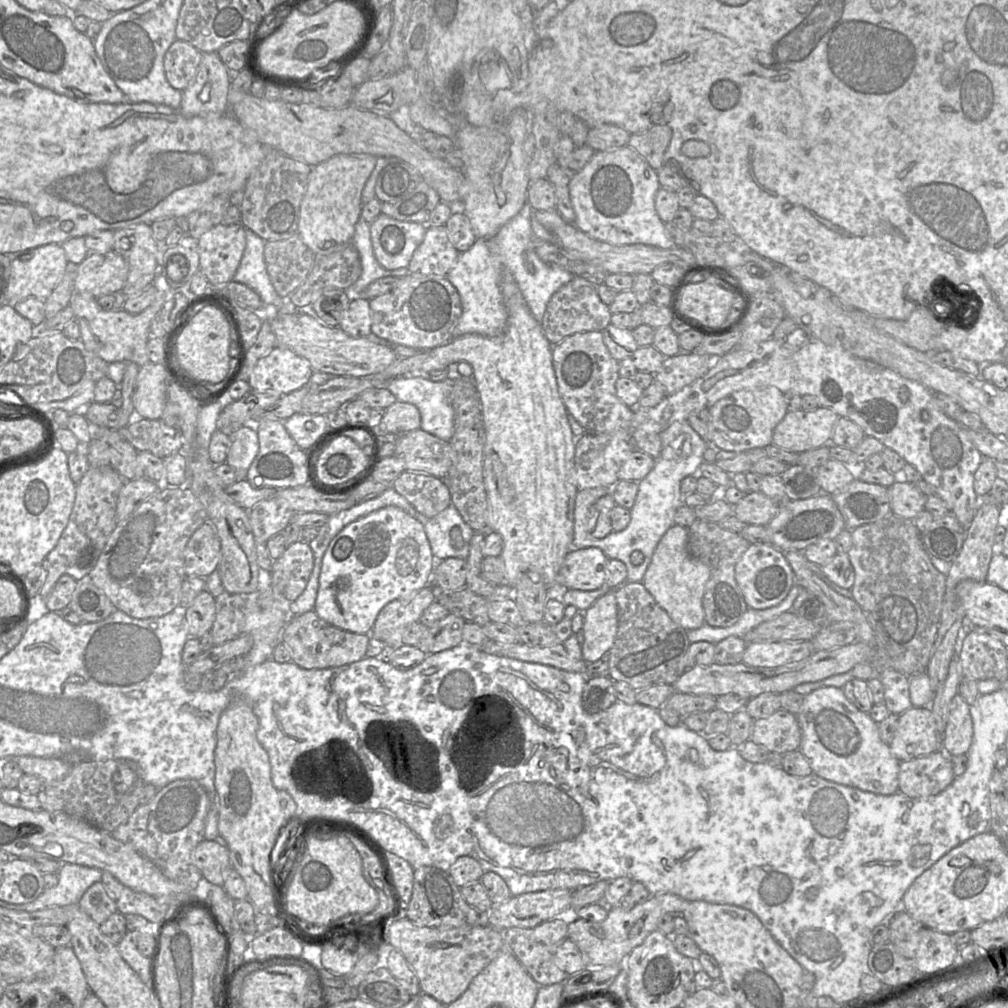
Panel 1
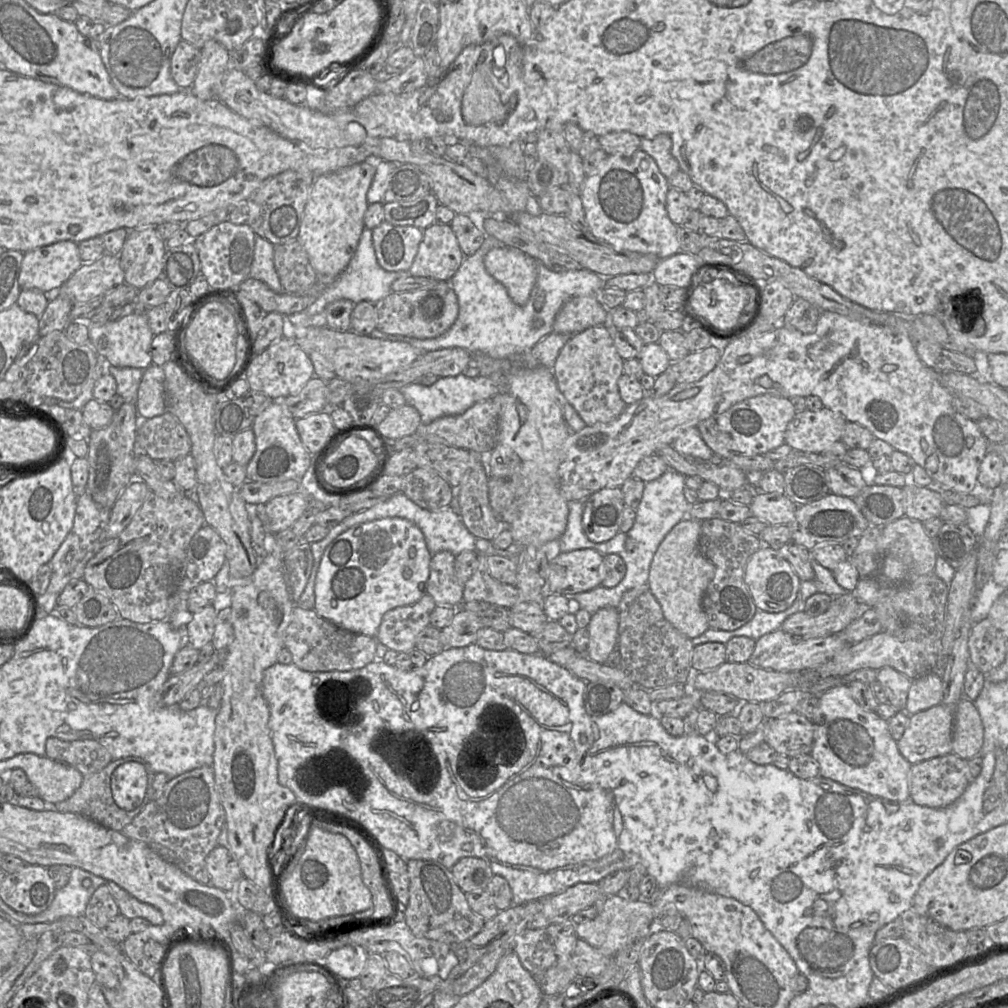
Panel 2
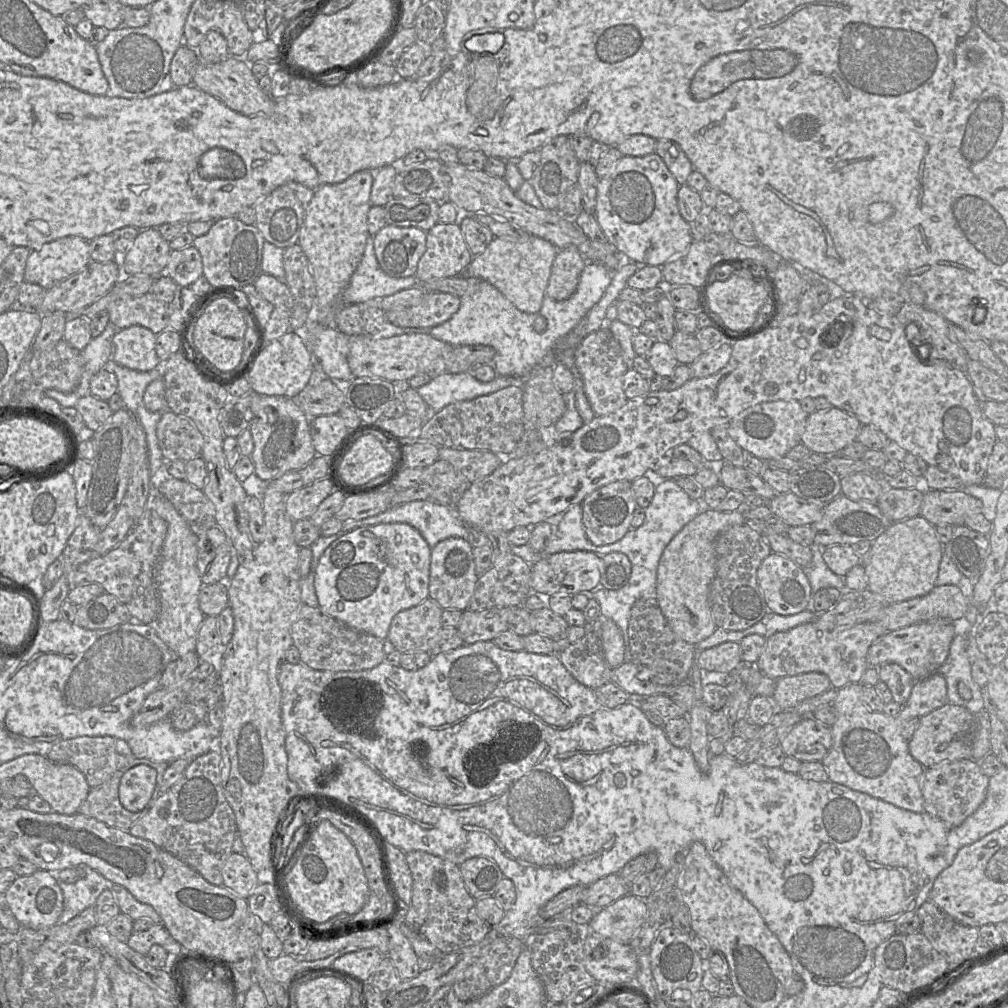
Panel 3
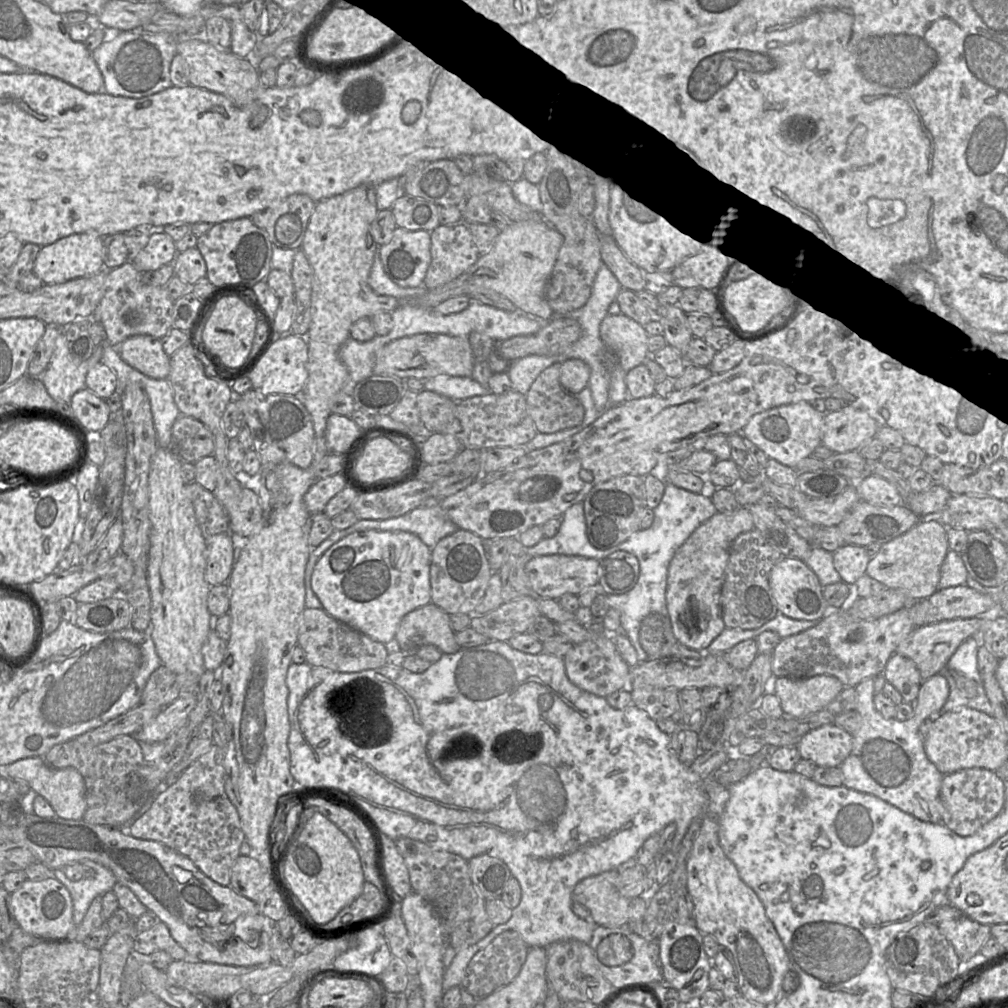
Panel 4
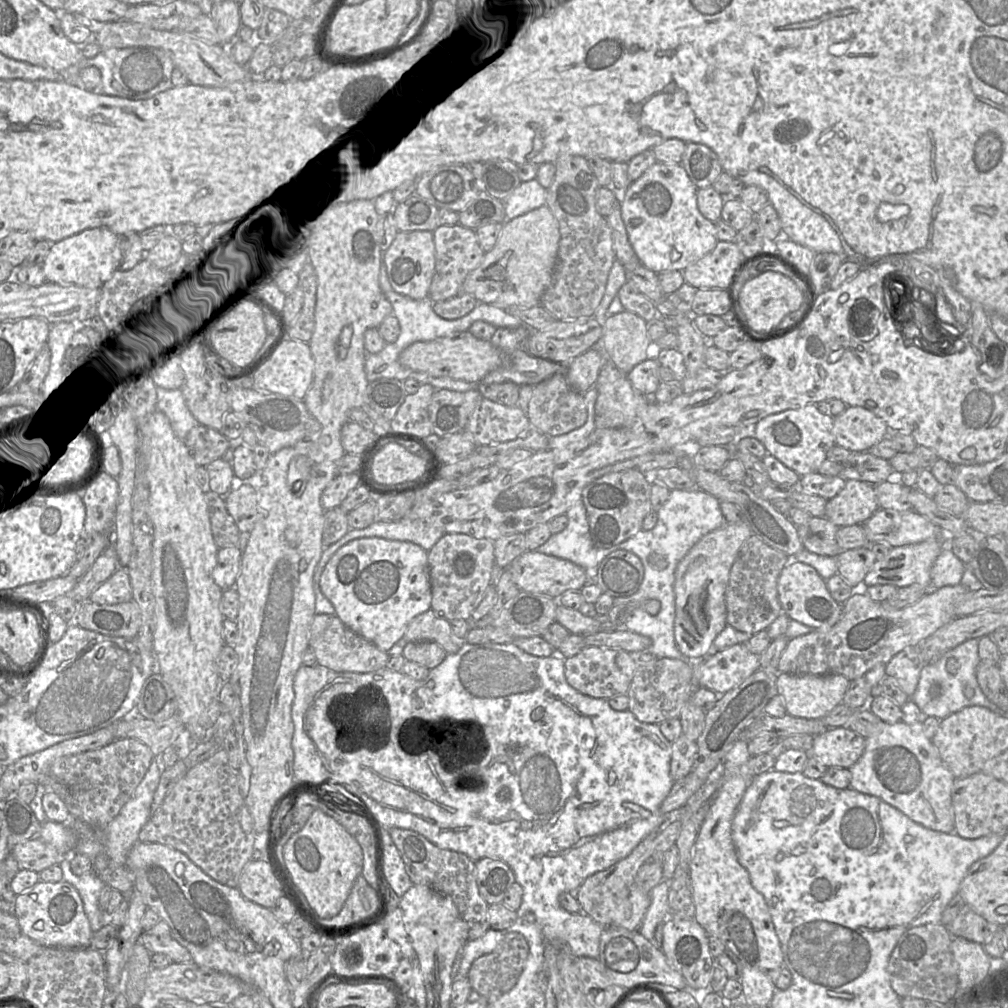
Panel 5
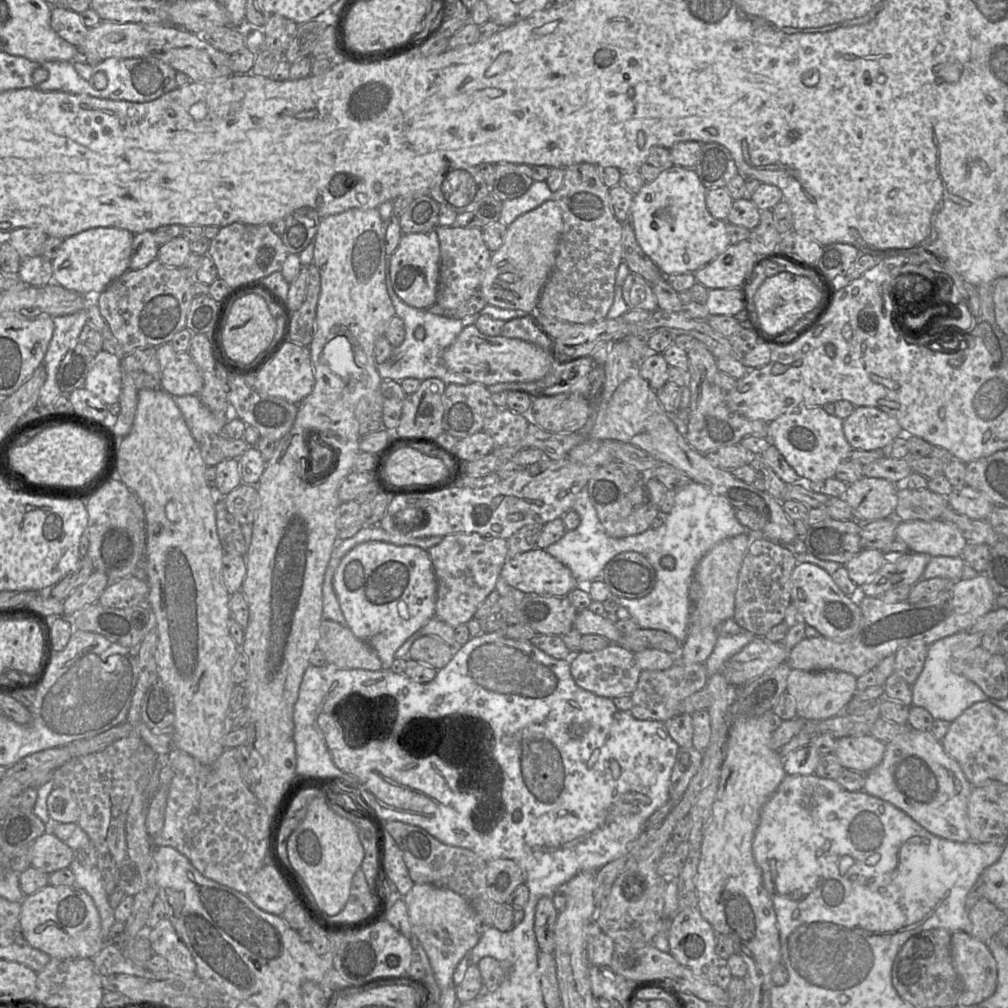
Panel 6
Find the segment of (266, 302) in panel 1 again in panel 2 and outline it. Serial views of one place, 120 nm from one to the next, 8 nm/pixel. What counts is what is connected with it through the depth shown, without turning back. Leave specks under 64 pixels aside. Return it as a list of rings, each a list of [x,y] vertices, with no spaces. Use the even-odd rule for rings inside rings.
[[[256,235],[249,278],[260,280],[275,293],[282,294],[286,292],[274,266],[274,248],[275,246],[268,240]]]

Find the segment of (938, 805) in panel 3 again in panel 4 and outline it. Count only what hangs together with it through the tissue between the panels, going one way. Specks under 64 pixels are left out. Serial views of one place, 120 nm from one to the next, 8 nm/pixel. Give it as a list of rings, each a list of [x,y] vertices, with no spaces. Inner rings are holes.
[[[969,768],[945,774],[940,800],[943,807],[941,822],[960,836],[971,836],[1002,811],[1005,802],[1005,781],[995,771],[985,768]]]

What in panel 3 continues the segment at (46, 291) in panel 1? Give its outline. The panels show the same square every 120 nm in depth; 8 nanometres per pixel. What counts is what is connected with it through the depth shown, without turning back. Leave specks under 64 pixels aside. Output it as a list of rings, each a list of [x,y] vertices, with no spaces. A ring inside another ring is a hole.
[[[66,236],[54,241],[45,243],[40,249],[31,250],[27,259],[24,279],[27,282],[36,283],[45,290],[53,287],[59,282],[80,272],[91,262],[89,242],[79,236]]]

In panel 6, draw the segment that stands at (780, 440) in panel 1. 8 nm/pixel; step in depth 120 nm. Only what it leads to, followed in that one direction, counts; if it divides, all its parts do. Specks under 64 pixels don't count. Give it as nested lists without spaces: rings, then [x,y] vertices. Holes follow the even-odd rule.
[[[856,406],[850,416],[843,420],[843,432],[846,440],[855,450],[882,450],[897,437],[902,435],[903,428],[895,417],[874,406]]]

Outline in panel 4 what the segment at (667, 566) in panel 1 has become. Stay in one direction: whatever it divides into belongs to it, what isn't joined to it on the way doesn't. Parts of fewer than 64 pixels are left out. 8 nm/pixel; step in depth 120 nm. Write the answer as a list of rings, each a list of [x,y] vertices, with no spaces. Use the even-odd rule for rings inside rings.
[[[739,507],[731,513],[717,512],[694,530],[675,552],[668,567],[666,604],[673,634],[682,645],[705,653],[705,649],[726,627],[722,619],[720,594],[730,547],[738,535],[752,529],[754,529],[753,517],[747,508]]]

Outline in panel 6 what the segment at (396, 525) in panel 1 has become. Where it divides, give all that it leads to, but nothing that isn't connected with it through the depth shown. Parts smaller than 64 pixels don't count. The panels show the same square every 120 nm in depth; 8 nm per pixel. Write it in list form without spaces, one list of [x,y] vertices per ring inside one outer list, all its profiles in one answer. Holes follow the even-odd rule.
[[[381,541],[359,544],[341,560],[333,588],[348,628],[376,652],[382,670],[390,670],[395,652],[435,617],[436,577],[429,553],[419,547]]]

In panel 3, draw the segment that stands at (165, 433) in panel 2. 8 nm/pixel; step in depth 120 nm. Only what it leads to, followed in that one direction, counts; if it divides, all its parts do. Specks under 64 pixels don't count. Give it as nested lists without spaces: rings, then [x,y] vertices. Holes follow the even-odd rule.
[[[165,411],[156,427],[156,435],[166,460],[187,462],[201,457],[204,438],[193,420]]]

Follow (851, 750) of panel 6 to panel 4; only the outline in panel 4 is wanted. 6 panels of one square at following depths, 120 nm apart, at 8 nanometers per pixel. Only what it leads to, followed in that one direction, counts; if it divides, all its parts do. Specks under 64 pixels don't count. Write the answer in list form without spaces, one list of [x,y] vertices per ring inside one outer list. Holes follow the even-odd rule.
[[[834,724],[811,730],[796,744],[801,758],[823,767],[840,767],[852,746],[852,734]]]

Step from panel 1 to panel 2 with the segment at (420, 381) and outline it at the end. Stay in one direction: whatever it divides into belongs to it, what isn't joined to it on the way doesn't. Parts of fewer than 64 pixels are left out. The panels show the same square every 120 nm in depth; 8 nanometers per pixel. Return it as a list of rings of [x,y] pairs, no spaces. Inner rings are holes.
[[[464,374],[456,376],[439,377],[431,386],[414,382],[400,389],[406,402],[414,406],[421,415],[422,424],[429,424],[443,416],[459,415],[475,403],[487,400],[499,393],[498,386],[485,376],[468,377]]]

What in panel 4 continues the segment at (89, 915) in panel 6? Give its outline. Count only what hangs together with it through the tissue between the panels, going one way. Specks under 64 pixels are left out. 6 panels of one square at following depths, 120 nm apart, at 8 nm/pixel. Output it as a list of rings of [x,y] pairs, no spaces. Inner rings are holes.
[[[55,877],[43,880],[26,879],[11,893],[11,905],[17,925],[25,932],[43,940],[66,940],[77,926],[73,922],[73,905],[70,892]]]

